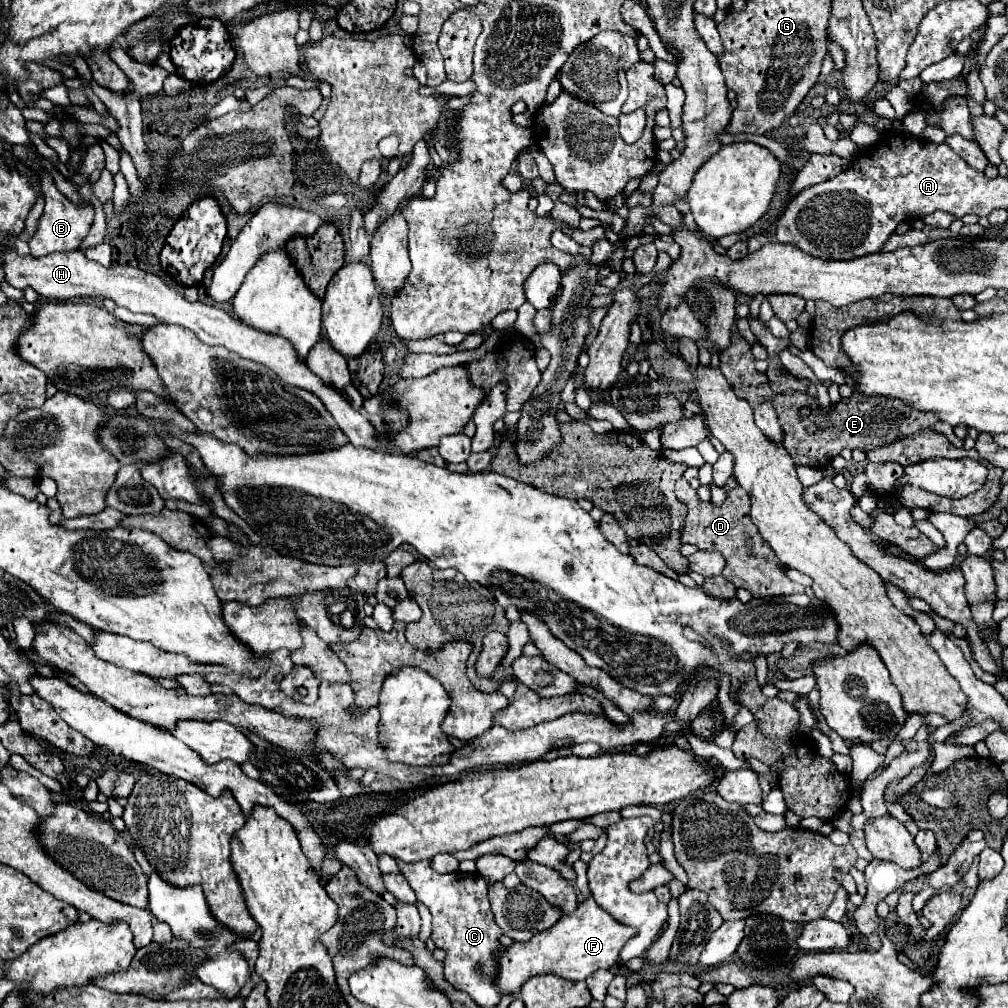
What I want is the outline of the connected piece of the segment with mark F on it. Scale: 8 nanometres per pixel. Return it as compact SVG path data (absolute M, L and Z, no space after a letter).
M592 896L582 902L576 912L562 916L552 928L534 934L528 942L514 942L496 952L498 976L494 978L494 988L500 994L518 994L520 986L528 978L540 974L556 974L566 980L586 980L592 972L600 968L610 968L618 960L618 952L628 938L636 934L634 928L622 926L608 912L604 912Z

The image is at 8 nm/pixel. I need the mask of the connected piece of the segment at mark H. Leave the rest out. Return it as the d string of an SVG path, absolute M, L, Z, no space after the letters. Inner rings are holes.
M8 250L4 254L4 270L6 270L6 282L14 288L34 288L40 296L50 298L50 300L70 300L70 298L78 298L78 296L98 296L98 298L110 298L116 302L116 306L128 308L130 312L142 312L142 314L152 314L156 316L160 322L168 322L168 324L180 324L188 330L192 330L200 342L210 344L210 346L224 346L236 354L240 354L242 358L254 360L258 364L268 366L270 370L274 370L284 382L310 390L312 394L316 394L324 406L328 408L328 412L334 416L334 420L338 422L340 430L350 438L350 444L354 446L364 446L364 448L378 448L378 434L376 428L366 420L366 416L362 416L360 412L352 410L350 402L336 392L330 386L324 386L320 382L320 378L316 378L304 362L298 362L298 356L292 348L292 344L288 340L284 340L282 336L274 336L274 334L266 334L260 330L254 330L242 322L238 322L234 316L230 316L228 312L208 306L204 302L188 302L184 298L184 294L176 292L174 288L170 288L162 278L142 272L140 268L132 268L132 266L110 266L104 268L98 262L88 260L80 250L72 250L68 254L48 254L42 258L32 258L32 256L18 256L16 250Z

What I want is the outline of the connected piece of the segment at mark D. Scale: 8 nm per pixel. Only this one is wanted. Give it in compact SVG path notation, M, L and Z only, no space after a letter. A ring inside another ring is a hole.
M680 478L676 482L676 498L680 502L684 502L684 506L688 508L686 514L686 524L684 530L680 534L682 542L694 544L700 550L714 550L720 552L726 558L726 566L722 570L724 578L728 578L734 586L738 588L746 588L752 596L774 596L774 594L792 594L792 592L802 592L802 588L798 588L798 584L794 584L792 580L786 578L780 560L776 558L776 554L772 554L772 548L760 538L758 528L752 524L748 510L750 510L750 498L746 494L744 488L734 488L728 492L728 498L724 500L722 506L712 506L706 502L700 502L696 496L696 490L690 488L690 484ZM744 538L750 538L754 542L754 554L750 556L746 546L744 546Z

